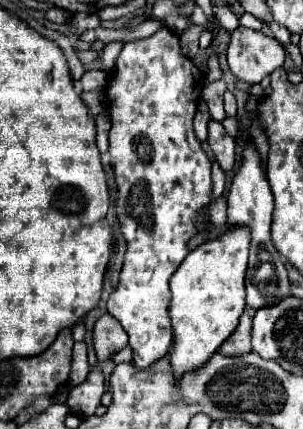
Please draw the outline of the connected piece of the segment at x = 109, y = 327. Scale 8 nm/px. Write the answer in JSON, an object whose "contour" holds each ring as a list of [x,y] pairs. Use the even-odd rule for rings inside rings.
{"contour":[[[102,315],[94,325],[94,349],[98,361],[110,359],[112,353],[124,349],[128,345],[128,335],[122,325],[112,315]]]}

